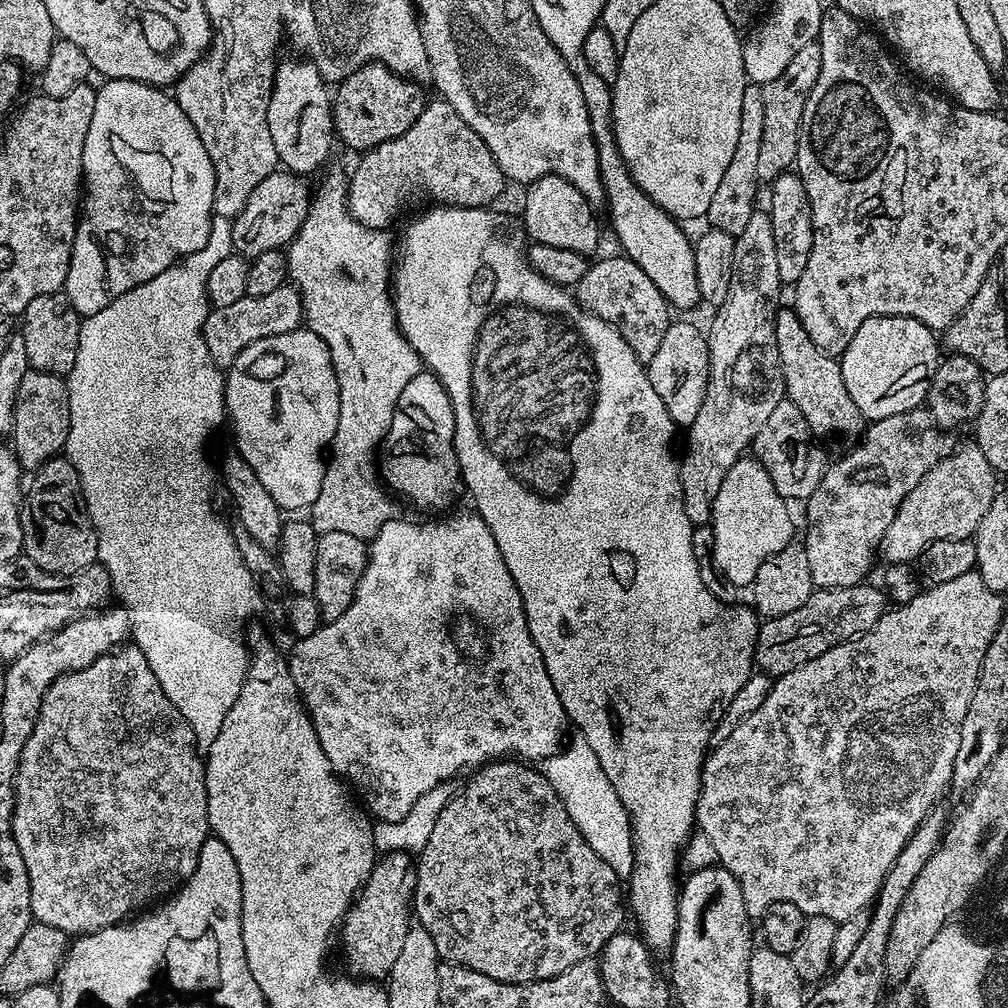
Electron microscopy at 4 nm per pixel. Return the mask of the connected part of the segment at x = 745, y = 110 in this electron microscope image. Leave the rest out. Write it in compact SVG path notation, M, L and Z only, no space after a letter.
M749 82L742 94L742 123L738 129L738 146L734 146L734 155L726 174L722 174L722 183L718 186L714 198L710 198L710 210L707 223L723 232L739 234L746 230L746 222L758 211L756 187L761 183L758 178L758 157L762 147L762 129L766 123L766 102L764 90L759 84Z

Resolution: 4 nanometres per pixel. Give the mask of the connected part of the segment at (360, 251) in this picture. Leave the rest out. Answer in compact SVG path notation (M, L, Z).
M327 172L319 177L320 189L315 189L306 222L302 222L298 234L286 248L288 280L304 303L304 324L326 342L338 378L338 430L330 442L332 457L327 457L322 486L311 506L310 519L318 534L354 534L359 540L368 542L394 516L392 504L388 501L389 493L377 469L376 472L372 469L372 463L375 460L377 463L378 449L385 443L396 403L402 398L402 390L406 390L406 382L421 372L422 365L420 355L401 334L400 324L396 321L394 296L390 291L394 258L392 254L388 255L389 233L358 223L348 212L345 173L343 176L340 172Z

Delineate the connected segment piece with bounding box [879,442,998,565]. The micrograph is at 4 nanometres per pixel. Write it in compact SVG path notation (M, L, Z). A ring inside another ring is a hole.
M974 442L957 447L946 458L938 462L906 494L902 506L898 506L898 514L894 514L894 522L890 522L890 530L880 543L879 555L891 564L909 564L919 561L921 554L930 546L930 542L938 542L942 538L975 537L978 522L982 522L986 510L990 510L990 502L995 498L998 485L998 473L986 462L986 454Z

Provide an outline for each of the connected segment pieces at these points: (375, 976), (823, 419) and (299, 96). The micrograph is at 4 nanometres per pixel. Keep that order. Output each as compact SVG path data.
M390 852L379 857L371 877L360 889L350 911L344 915L342 931L338 936L338 940L344 943L344 960L349 968L347 971L353 977L373 982L387 981L394 961L402 950L402 942L406 942L413 887L414 864L407 855Z
M777 307L774 330L787 399L792 400L798 410L802 410L813 436L825 441L859 441L866 421L858 406L854 406L854 398L850 398L850 393L846 391L846 382L842 382L839 359L818 350L810 334L806 334L795 307L784 307Z
M307 58L300 59L281 59L277 63L276 83L272 85L266 122L270 126L270 139L274 141L277 161L287 171L319 173L325 167L324 159L331 154L334 145L332 96L329 89L328 92L324 89L326 81L316 65Z

